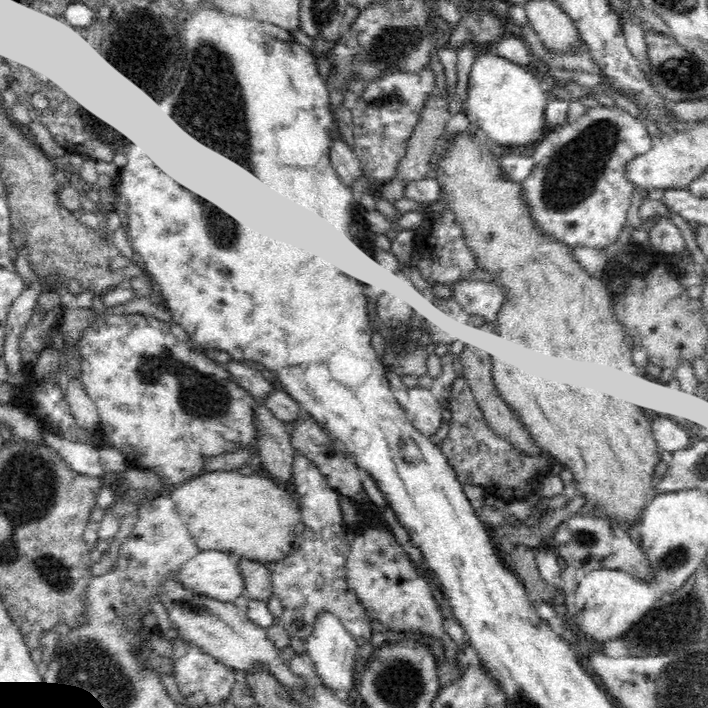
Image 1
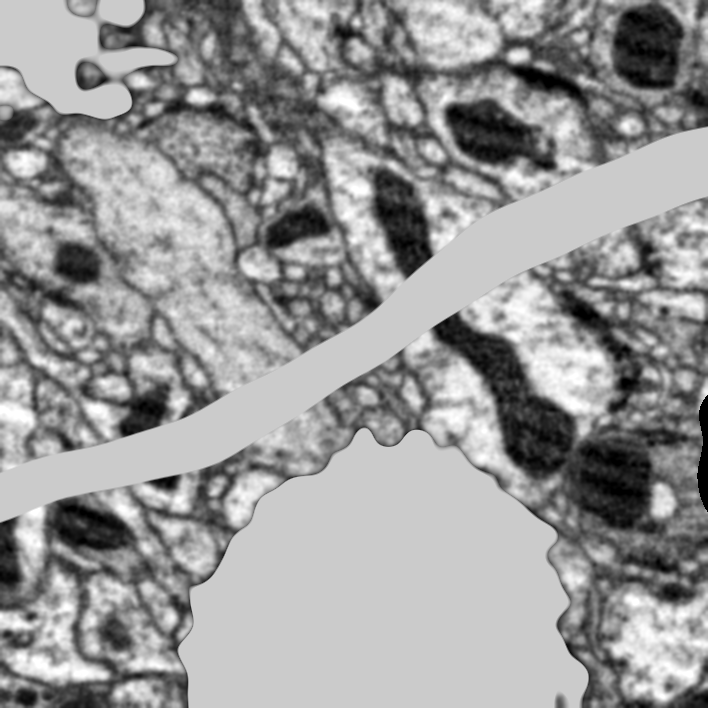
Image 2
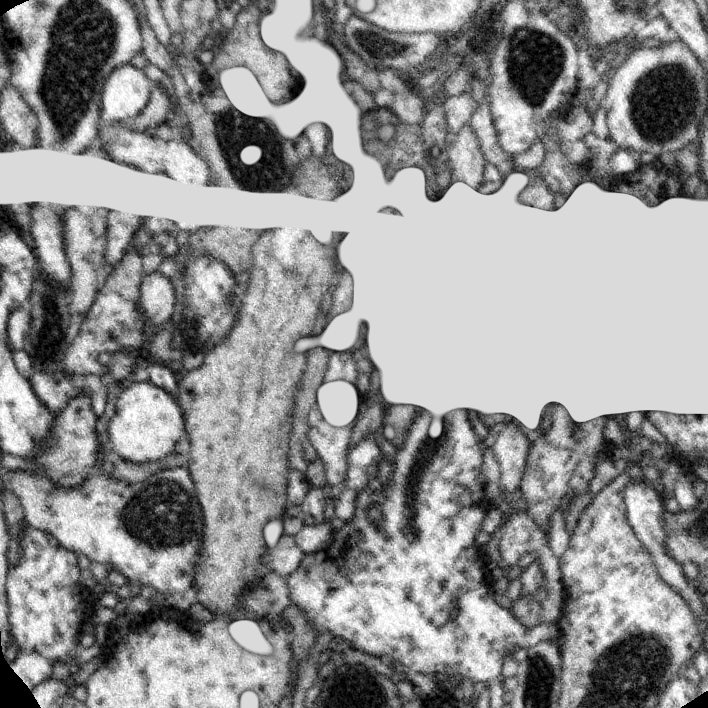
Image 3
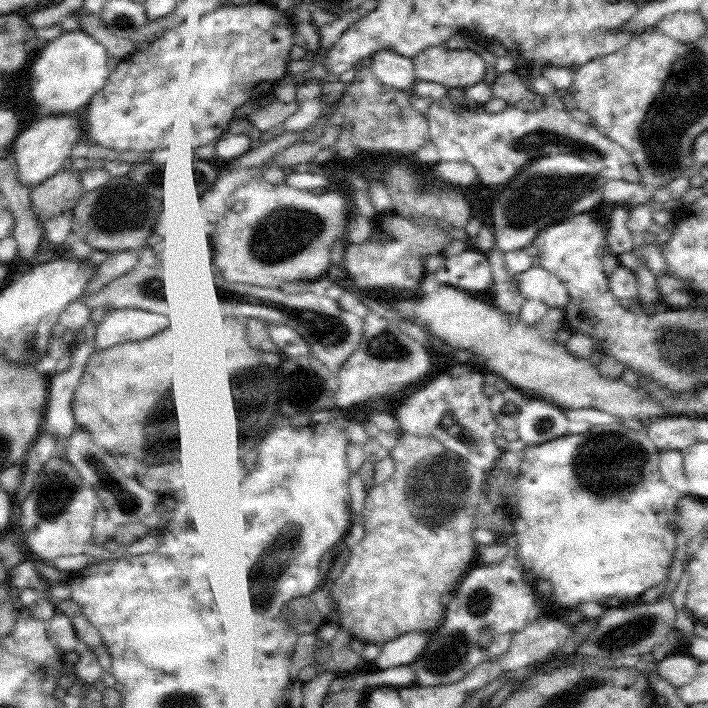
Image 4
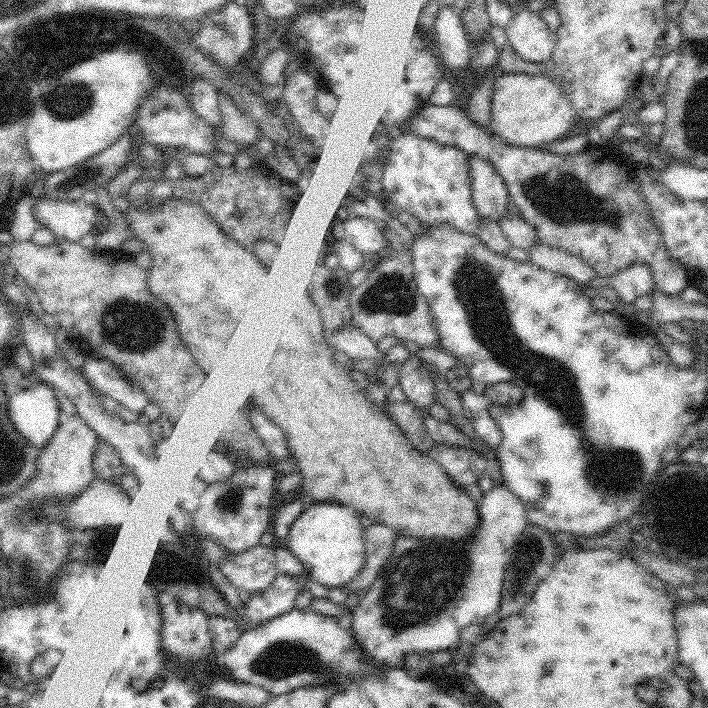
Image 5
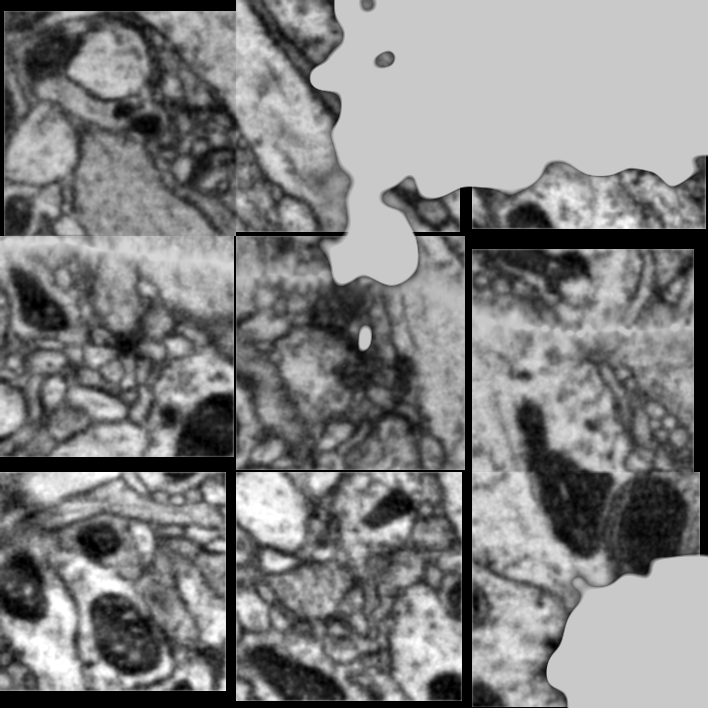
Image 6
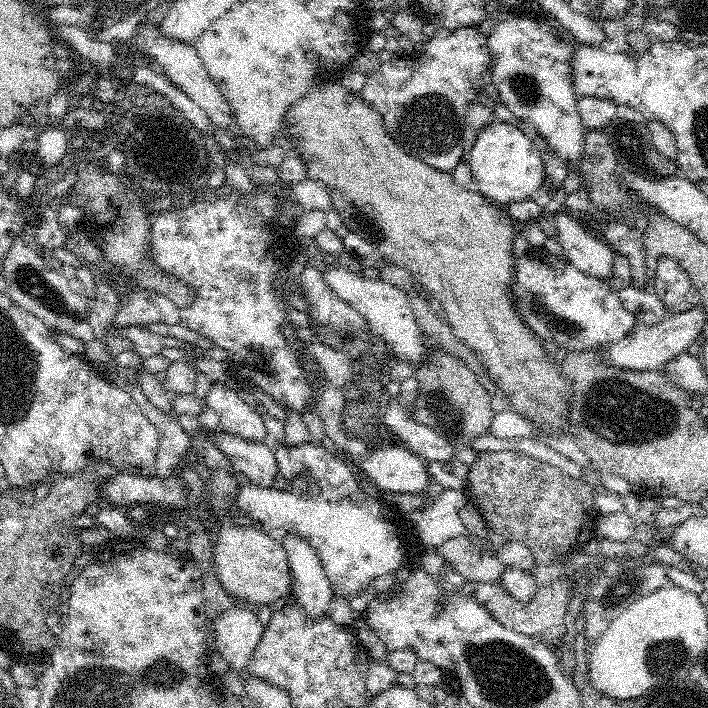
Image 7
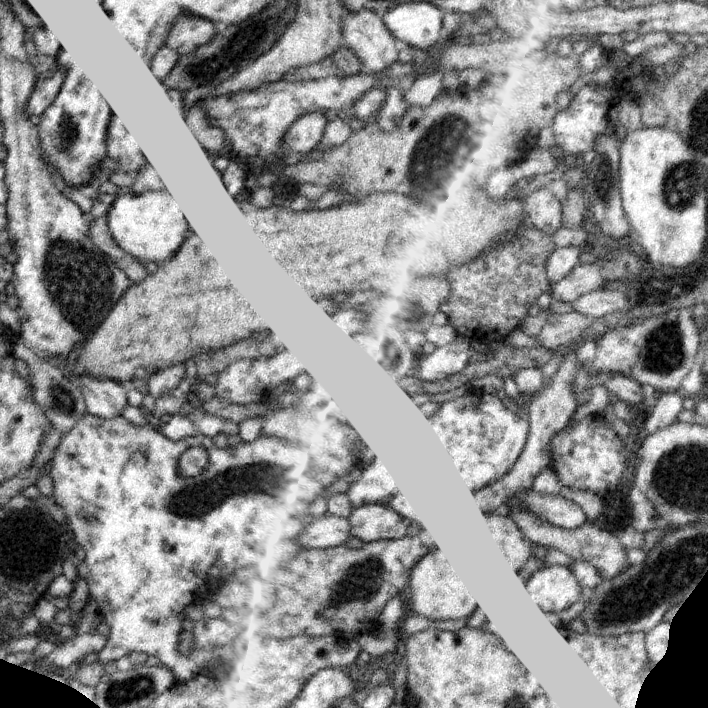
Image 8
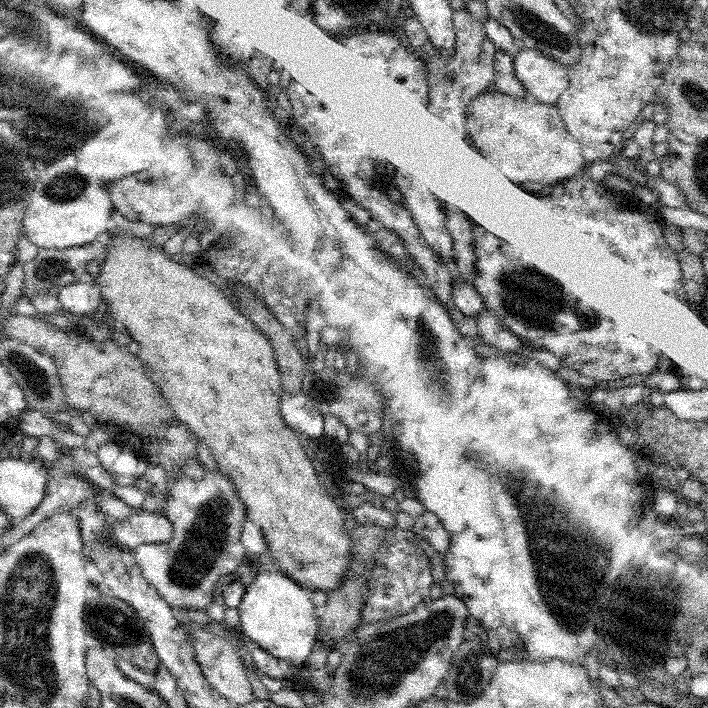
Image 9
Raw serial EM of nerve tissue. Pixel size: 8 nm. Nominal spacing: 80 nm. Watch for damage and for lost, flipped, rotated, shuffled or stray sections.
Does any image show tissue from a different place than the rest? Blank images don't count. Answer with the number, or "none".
4

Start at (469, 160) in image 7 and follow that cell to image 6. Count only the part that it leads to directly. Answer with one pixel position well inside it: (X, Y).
(263, 500)

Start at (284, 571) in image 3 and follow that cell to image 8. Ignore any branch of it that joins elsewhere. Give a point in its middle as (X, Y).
(104, 400)

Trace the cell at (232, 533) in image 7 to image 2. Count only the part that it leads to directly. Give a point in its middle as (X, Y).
(448, 34)

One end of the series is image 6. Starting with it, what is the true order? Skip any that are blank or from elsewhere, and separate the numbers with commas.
6, 1, 9, 2, 5, 8, 3, 7

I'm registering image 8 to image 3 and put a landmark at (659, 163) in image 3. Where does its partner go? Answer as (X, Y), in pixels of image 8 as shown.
(642, 503)

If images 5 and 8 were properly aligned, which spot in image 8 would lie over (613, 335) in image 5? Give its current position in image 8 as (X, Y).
(205, 574)

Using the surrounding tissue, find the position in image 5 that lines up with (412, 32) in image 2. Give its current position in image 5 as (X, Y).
(493, 107)

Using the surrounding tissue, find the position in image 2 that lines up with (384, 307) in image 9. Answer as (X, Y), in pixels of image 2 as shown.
(344, 161)

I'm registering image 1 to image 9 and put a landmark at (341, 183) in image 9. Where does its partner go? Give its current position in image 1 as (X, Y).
(393, 519)

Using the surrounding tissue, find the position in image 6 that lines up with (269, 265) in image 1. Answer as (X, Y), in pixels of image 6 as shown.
(476, 383)

